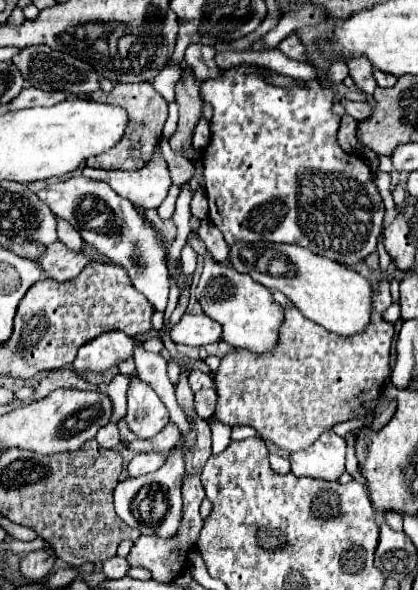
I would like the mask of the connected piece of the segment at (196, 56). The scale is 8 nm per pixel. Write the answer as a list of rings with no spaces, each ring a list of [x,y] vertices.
[[[207,45],[187,47],[185,63],[193,69],[193,73],[195,73],[195,77],[199,81],[213,79],[213,77],[219,77],[223,73],[215,65],[215,47],[207,47]]]

